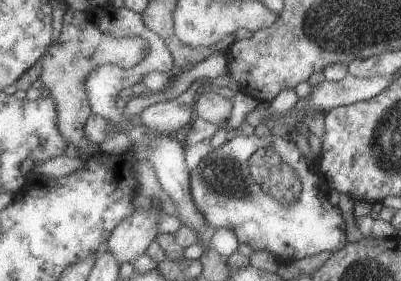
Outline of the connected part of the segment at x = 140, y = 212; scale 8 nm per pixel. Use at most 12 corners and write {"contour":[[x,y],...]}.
{"contour":[[157,209],[115,225],[108,252],[132,263],[157,236]]}

